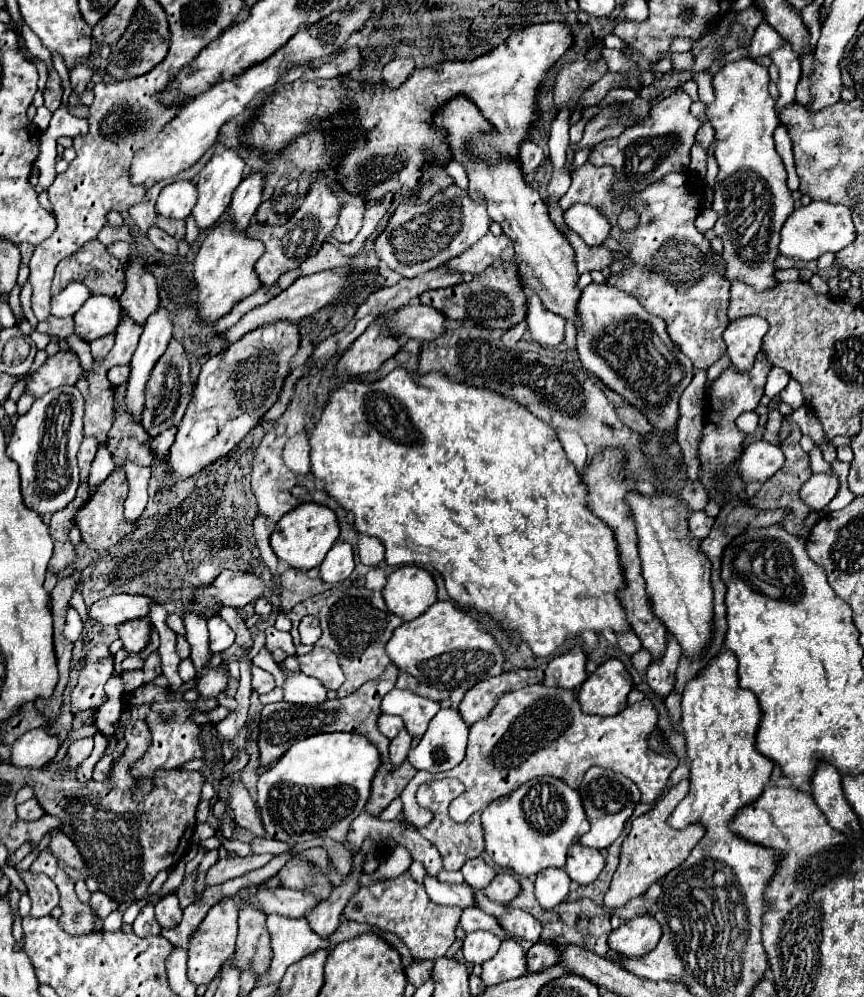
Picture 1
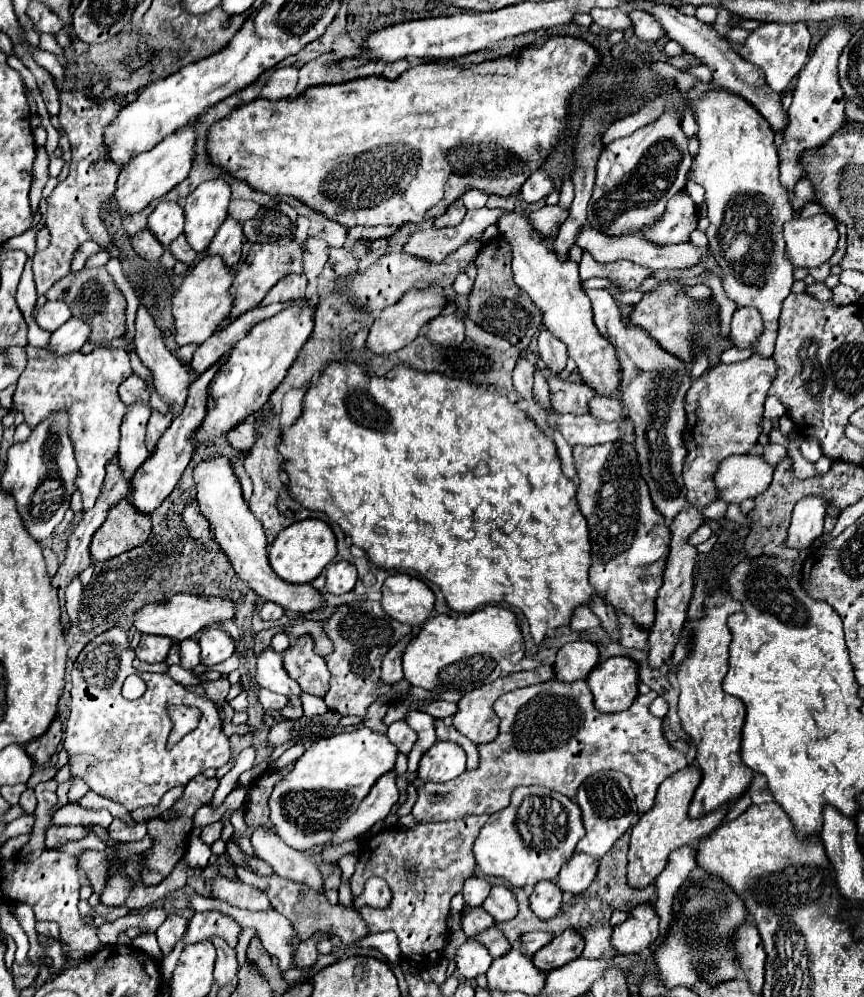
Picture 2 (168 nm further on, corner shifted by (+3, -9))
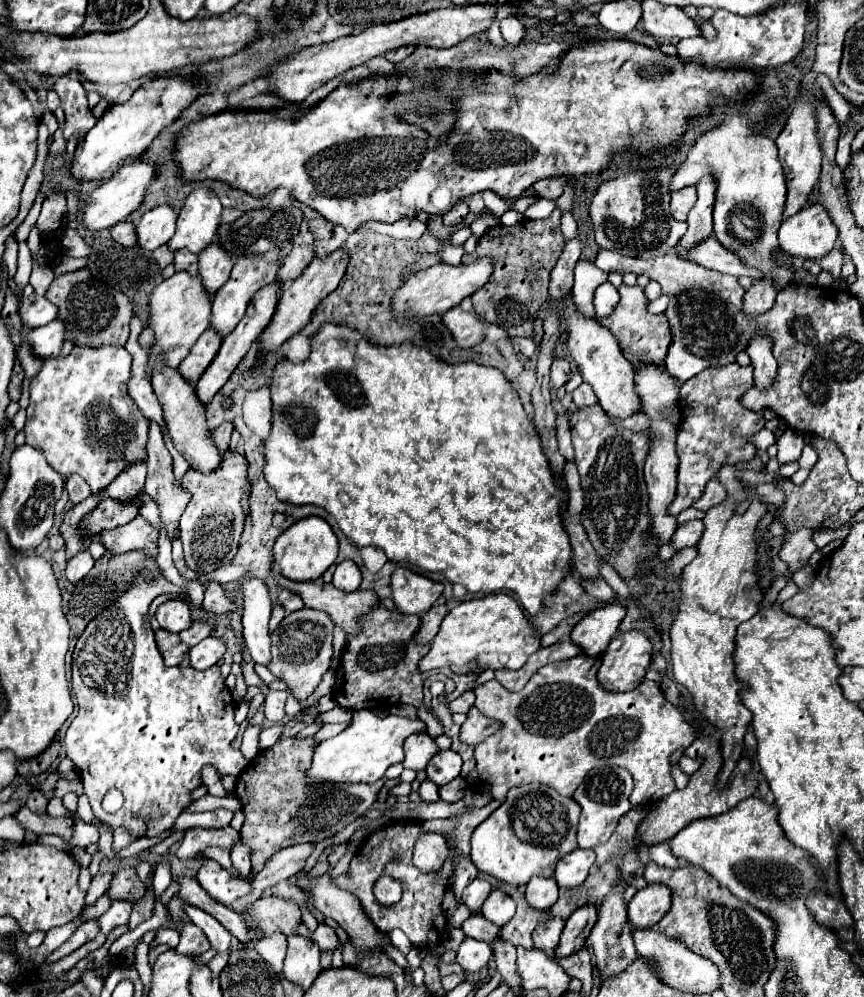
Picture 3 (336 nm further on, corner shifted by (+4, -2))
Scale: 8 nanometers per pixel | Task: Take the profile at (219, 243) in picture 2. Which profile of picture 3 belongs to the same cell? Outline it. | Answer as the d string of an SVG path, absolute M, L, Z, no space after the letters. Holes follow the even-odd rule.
M212 242L200 252L200 274L208 294L214 294L230 278L232 264L232 254L224 252L218 242Z

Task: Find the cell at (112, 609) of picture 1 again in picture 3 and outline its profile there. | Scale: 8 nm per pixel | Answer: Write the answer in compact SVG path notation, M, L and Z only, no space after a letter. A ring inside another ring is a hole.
M168 600L158 606L156 610L156 620L162 630L168 632L182 632L184 628L192 626L192 608L184 600Z

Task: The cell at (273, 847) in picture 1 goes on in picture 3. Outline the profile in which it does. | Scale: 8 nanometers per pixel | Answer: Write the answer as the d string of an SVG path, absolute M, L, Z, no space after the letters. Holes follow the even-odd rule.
M380 876L374 884L374 896L380 904L384 906L390 906L390 904L396 904L402 896L402 886L398 880L390 878L390 876Z

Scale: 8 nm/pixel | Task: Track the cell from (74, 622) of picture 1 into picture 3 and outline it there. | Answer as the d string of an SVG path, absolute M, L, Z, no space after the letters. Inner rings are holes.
M82 552L82 554L76 554L74 558L68 560L66 564L66 578L70 584L76 584L78 580L82 580L94 566L94 560L90 556L90 552Z

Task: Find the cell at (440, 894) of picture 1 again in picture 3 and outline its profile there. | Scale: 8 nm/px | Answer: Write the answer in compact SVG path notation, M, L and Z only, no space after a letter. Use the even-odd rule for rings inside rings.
M480 912L470 914L470 918L462 924L462 930L466 936L474 940L484 940L484 942L492 942L498 936L498 928L494 928L494 924L486 920Z

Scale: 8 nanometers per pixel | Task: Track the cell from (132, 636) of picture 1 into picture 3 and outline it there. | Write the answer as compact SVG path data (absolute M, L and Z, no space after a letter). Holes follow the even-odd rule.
M158 628L154 632L154 636L156 636L156 644L160 648L160 654L164 658L164 664L168 664L168 666L180 664L182 656L188 652L188 646L178 638L178 634L172 634L172 632Z

